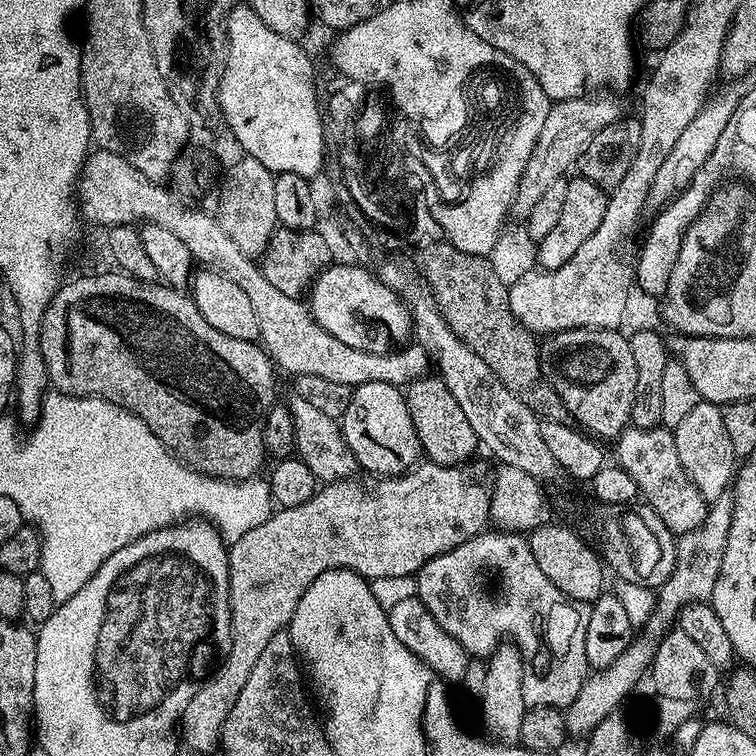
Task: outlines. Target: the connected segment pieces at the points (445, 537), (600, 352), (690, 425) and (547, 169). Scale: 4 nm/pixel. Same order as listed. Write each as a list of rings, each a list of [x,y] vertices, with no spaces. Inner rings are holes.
[[[480,458],[459,466],[421,462],[400,476],[360,479],[336,480],[333,484],[317,487],[310,502],[273,511],[262,526],[254,526],[254,530],[242,534],[242,538],[231,541],[228,569],[232,645],[228,657],[219,661],[218,667],[196,691],[194,698],[190,698],[186,710],[180,715],[178,732],[183,747],[198,750],[201,754],[220,748],[224,723],[230,710],[234,710],[234,702],[238,702],[238,694],[242,694],[242,686],[246,686],[246,678],[250,678],[250,670],[254,670],[258,658],[262,658],[262,650],[266,650],[270,638],[287,629],[302,594],[306,594],[310,582],[314,582],[318,574],[326,574],[326,570],[335,568],[349,568],[369,582],[378,578],[415,577],[430,558],[438,558],[438,554],[446,554],[462,546],[462,542],[489,527],[492,514],[490,468],[488,472]]]
[[[571,328],[565,332],[553,332],[539,345],[540,368],[544,377],[554,386],[558,398],[566,406],[569,417],[583,431],[596,438],[615,438],[629,427],[630,406],[634,406],[634,385],[638,383],[638,366],[630,350],[628,336],[611,328]]]
[[[702,402],[686,414],[682,422],[674,429],[678,459],[682,462],[682,470],[694,482],[694,486],[702,493],[705,500],[711,502],[729,491],[738,468],[738,458],[730,446],[730,437],[726,435],[726,426],[722,423],[722,408],[718,404]]]
[[[585,94],[569,100],[558,100],[553,103],[550,114],[546,114],[546,122],[542,126],[542,134],[538,134],[538,142],[534,146],[534,154],[530,154],[530,162],[526,162],[526,170],[522,170],[520,185],[512,199],[512,212],[517,217],[526,218],[538,198],[546,194],[546,186],[550,182],[561,179],[568,167],[575,165],[584,155],[584,148],[594,138],[598,130],[610,126],[621,119],[620,104],[612,94]]]

